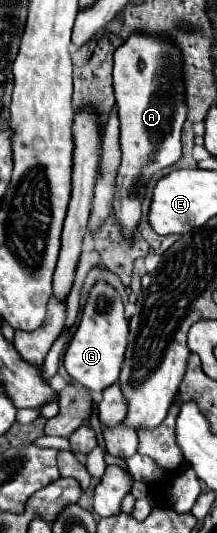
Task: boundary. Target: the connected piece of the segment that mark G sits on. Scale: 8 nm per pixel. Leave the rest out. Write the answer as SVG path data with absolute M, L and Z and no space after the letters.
M96 281L96 285L88 293L78 329L66 349L64 367L76 383L96 393L104 391L106 387L118 381L126 345L128 345L128 321L124 317L122 299L110 283Z

